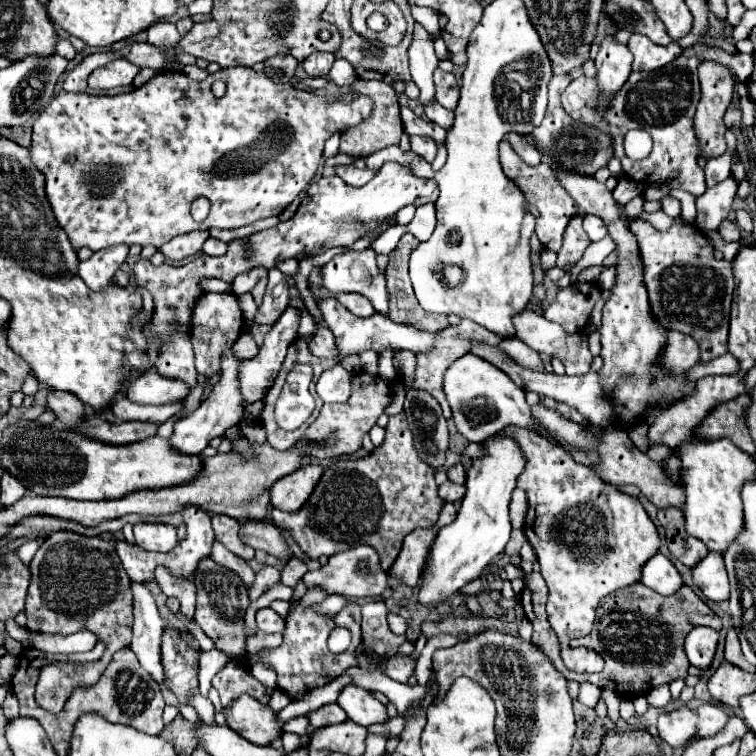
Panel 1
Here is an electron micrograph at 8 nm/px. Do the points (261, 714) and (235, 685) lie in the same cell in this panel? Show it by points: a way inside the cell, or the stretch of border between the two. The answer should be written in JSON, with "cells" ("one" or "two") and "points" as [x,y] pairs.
{"cells":"two","points":[[223,708],[229,706],[233,699],[240,697],[243,693],[248,693],[261,703],[269,704]]}

